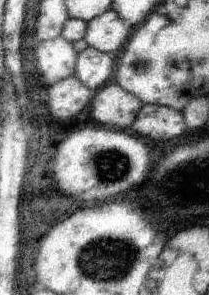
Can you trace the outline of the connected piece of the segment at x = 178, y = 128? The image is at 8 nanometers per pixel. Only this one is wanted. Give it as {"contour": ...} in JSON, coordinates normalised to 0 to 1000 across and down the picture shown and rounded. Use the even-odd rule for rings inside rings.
{"contour":[[[679,356],[651,383],[651,400],[632,417],[617,447],[684,464],[708,461],[737,481],[804,481],[823,468],[852,468],[890,444],[890,417],[861,376],[775,356]]]}

